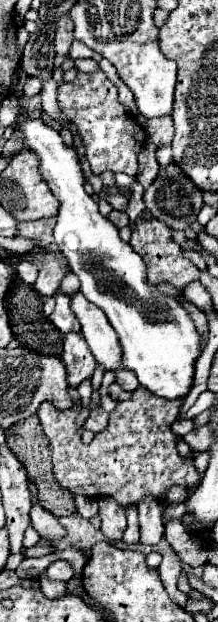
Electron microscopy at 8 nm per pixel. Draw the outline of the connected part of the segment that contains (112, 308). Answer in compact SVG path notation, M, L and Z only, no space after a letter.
M24 115L24 117L18 117L16 121L20 123L20 129L24 131L24 147L38 153L40 173L46 179L52 193L60 201L58 223L54 227L54 239L60 247L60 253L66 255L66 259L70 261L70 269L78 275L78 279L82 283L82 295L90 303L100 307L106 313L110 325L116 329L122 349L124 349L124 357L122 357L124 367L134 371L140 385L144 389L152 391L154 395L164 397L164 399L186 399L194 385L196 359L202 353L200 351L202 337L196 331L192 317L188 315L188 311L184 311L184 307L180 307L178 299L164 295L162 291L158 291L154 285L148 283L146 263L142 261L142 257L128 243L124 243L120 239L118 229L98 211L98 203L84 191L84 173L78 163L76 151L72 147L64 145L58 131L54 131L52 127L46 127L40 119L30 119Z

